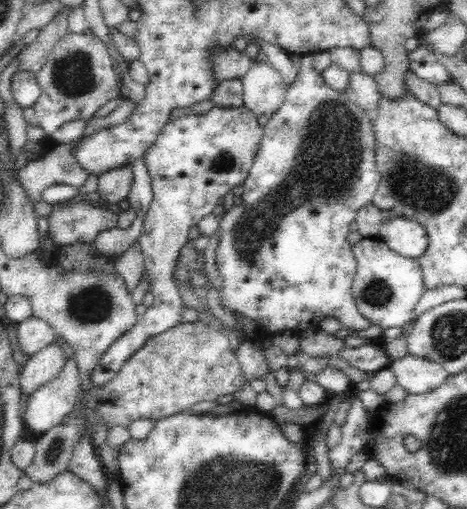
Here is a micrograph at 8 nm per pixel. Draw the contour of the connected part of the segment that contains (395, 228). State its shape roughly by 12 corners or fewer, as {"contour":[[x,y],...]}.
{"contour":[[397,216],[381,223],[378,239],[408,258],[424,254],[426,229]]}

